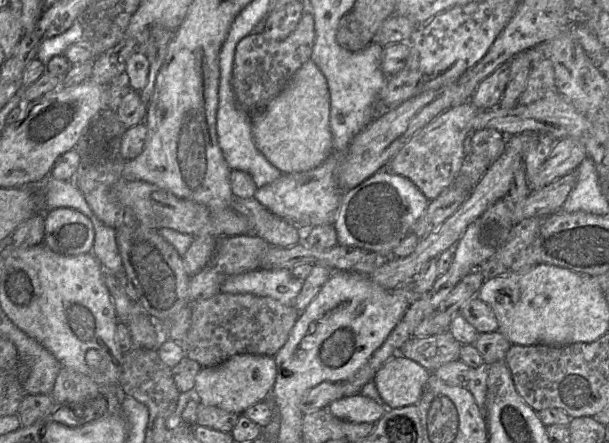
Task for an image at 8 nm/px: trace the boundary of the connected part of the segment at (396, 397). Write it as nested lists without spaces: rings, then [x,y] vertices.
[[[393,356],[374,375],[382,403],[387,408],[400,408],[416,405],[430,372],[415,361]]]

